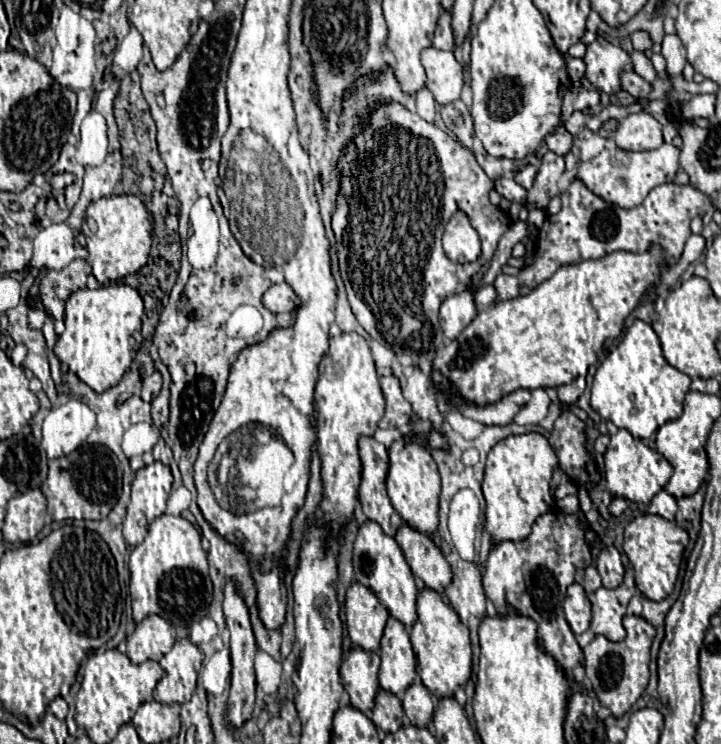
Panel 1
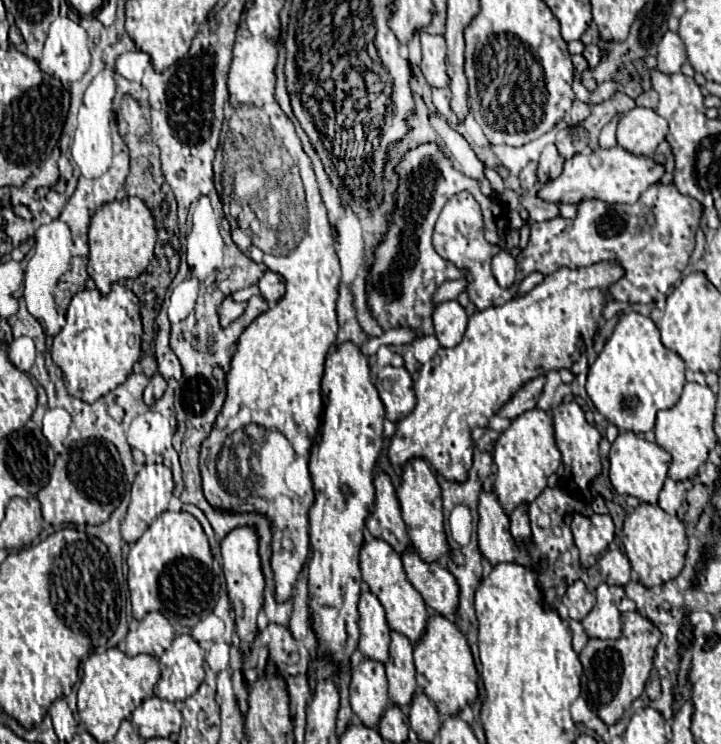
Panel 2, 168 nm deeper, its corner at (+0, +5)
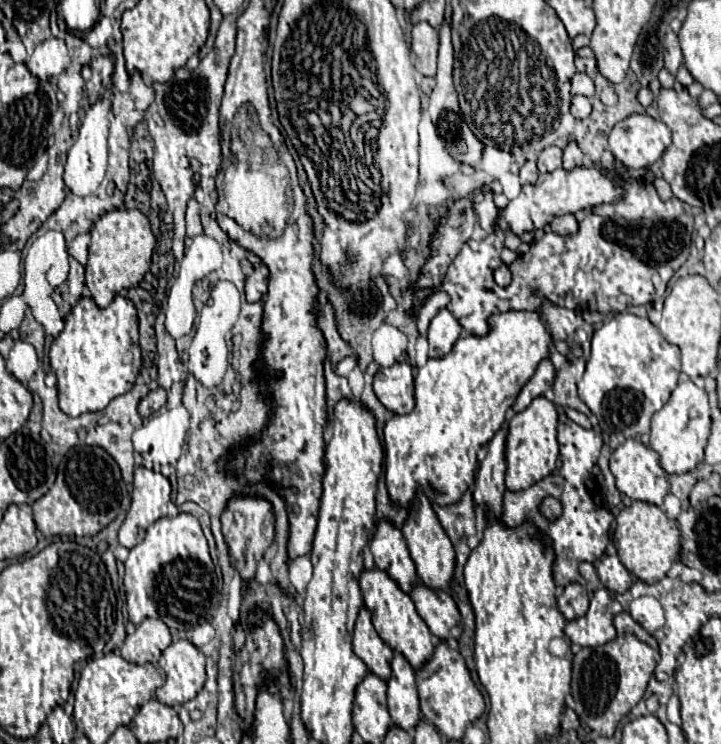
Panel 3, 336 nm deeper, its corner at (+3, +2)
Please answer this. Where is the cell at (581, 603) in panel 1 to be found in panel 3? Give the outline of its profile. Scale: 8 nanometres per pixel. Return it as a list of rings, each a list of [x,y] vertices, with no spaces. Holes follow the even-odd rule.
[[[569,584],[569,586],[565,586],[565,590],[559,596],[557,604],[559,604],[561,614],[567,620],[575,620],[575,618],[581,618],[581,616],[587,614],[587,610],[589,610],[589,594],[581,584]]]

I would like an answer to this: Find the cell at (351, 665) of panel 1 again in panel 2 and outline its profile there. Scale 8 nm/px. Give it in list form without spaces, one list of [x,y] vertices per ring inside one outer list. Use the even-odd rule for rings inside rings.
[[[362,659],[352,667],[350,681],[352,711],[366,727],[376,727],[388,707],[388,681],[384,665],[372,659]]]

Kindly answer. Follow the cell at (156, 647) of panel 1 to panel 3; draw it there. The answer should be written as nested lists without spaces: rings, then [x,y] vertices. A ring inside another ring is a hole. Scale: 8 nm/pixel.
[[[146,618],[133,634],[127,635],[121,648],[121,656],[135,664],[157,665],[161,651],[171,642],[170,630],[160,618]]]

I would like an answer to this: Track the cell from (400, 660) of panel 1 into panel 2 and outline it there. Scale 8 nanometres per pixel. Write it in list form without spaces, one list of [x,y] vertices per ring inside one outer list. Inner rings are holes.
[[[396,631],[392,633],[386,675],[388,675],[388,683],[390,683],[390,687],[388,687],[390,701],[394,705],[398,705],[400,709],[410,707],[412,697],[416,693],[416,669],[412,663],[412,645],[404,635],[400,635]]]

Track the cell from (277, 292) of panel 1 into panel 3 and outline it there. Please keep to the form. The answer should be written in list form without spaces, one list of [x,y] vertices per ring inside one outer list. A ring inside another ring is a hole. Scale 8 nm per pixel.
[[[267,266],[255,268],[255,272],[245,280],[245,298],[247,302],[259,302],[267,294],[269,270]]]

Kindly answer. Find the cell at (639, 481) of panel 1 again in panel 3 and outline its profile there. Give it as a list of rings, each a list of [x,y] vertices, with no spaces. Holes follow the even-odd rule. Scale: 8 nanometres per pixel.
[[[629,438],[617,450],[613,450],[611,460],[609,460],[609,468],[615,476],[619,492],[627,494],[631,500],[643,500],[643,502],[649,502],[655,506],[663,506],[663,498],[667,494],[669,482],[665,478],[665,470],[661,468],[659,454],[653,448],[641,444],[635,438]]]

